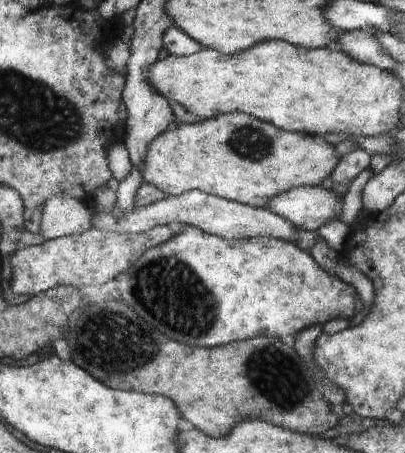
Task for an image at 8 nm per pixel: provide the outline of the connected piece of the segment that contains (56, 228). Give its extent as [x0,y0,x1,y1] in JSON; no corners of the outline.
[41,194,95,239]

